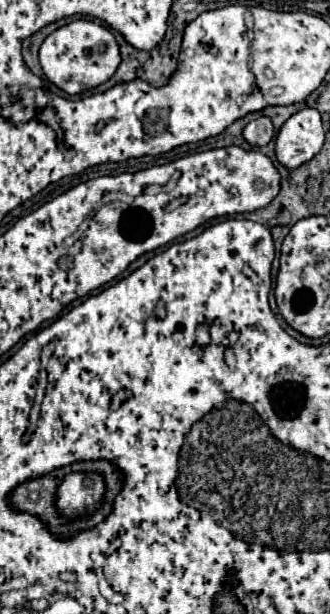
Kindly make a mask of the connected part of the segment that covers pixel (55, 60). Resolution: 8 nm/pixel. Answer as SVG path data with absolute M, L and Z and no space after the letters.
M75 19L53 31L43 41L39 49L39 61L43 73L51 83L55 83L59 89L63 89L69 95L77 95L81 91L107 83L121 65L121 53L113 33L107 27L91 19Z

